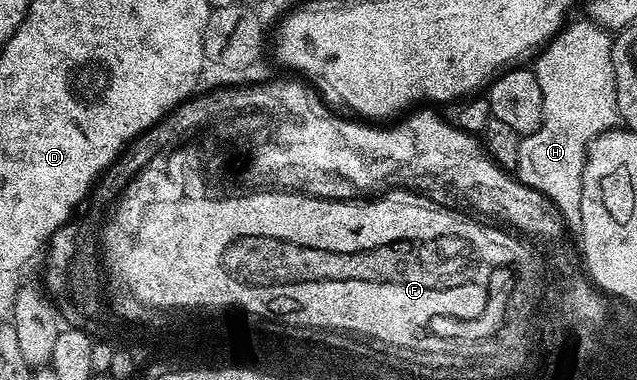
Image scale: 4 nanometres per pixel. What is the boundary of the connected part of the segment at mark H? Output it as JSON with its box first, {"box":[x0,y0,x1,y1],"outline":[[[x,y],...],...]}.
{"box":[516,19,620,227],"outline":[[[589,19],[572,21],[537,54],[539,55],[538,65],[533,66],[533,71],[538,77],[540,91],[544,95],[544,119],[536,132],[522,138],[516,177],[518,176],[517,180],[528,186],[531,191],[543,193],[555,209],[560,211],[563,222],[567,226],[578,227],[582,224],[580,191],[586,166],[586,150],[601,133],[615,128],[620,118],[616,103],[614,68],[612,67],[611,34],[601,25],[596,25]]]}

